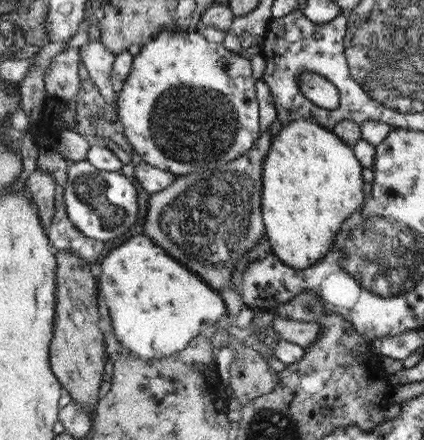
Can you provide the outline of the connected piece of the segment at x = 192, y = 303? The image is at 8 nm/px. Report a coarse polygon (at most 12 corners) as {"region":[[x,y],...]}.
{"region":[[131,236],[98,293],[140,360],[183,351],[227,314],[220,293]]}

